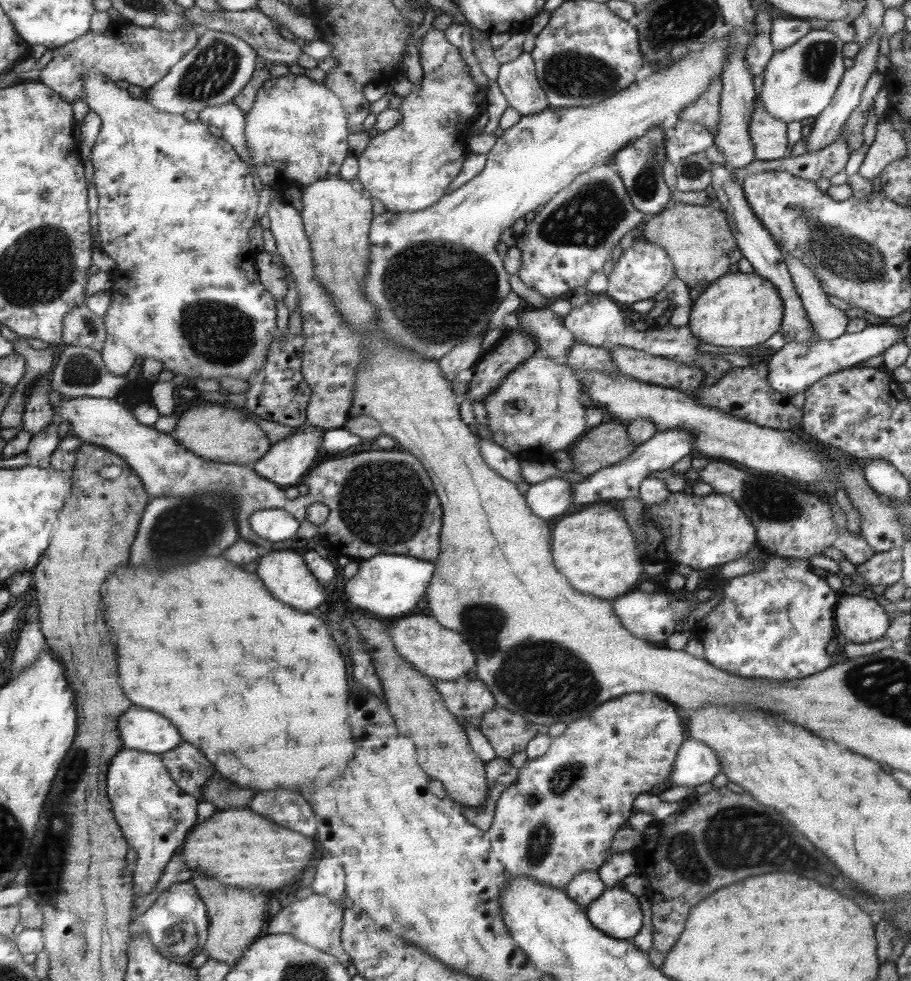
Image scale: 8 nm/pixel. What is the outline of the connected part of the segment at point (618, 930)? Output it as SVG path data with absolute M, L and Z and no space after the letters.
M619 887L605 888L599 898L584 909L586 917L603 934L627 940L641 928L641 909L635 896Z

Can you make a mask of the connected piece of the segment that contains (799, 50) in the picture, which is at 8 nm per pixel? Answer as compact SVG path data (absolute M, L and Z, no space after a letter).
M811 29L795 44L773 51L763 73L763 84L757 90L767 114L774 115L786 124L789 122L811 122L831 100L843 73L844 43L829 30Z

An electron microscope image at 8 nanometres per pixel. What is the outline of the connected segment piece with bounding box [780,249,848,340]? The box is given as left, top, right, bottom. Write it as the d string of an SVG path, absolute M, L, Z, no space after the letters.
M783 249L787 273L793 281L793 287L805 312L805 319L815 340L833 340L846 333L847 316L843 311L828 302L819 280L813 272L793 255L787 255Z

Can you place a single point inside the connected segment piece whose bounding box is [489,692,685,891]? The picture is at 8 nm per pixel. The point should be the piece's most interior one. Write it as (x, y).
(558, 818)

